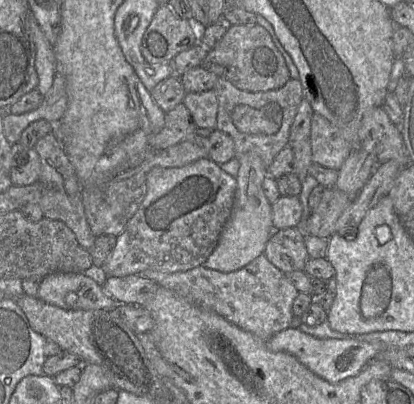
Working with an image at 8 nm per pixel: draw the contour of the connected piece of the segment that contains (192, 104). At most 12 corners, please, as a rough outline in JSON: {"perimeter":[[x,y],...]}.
{"perimeter":[[214,89],[186,93],[182,104],[198,128],[215,130]]}

